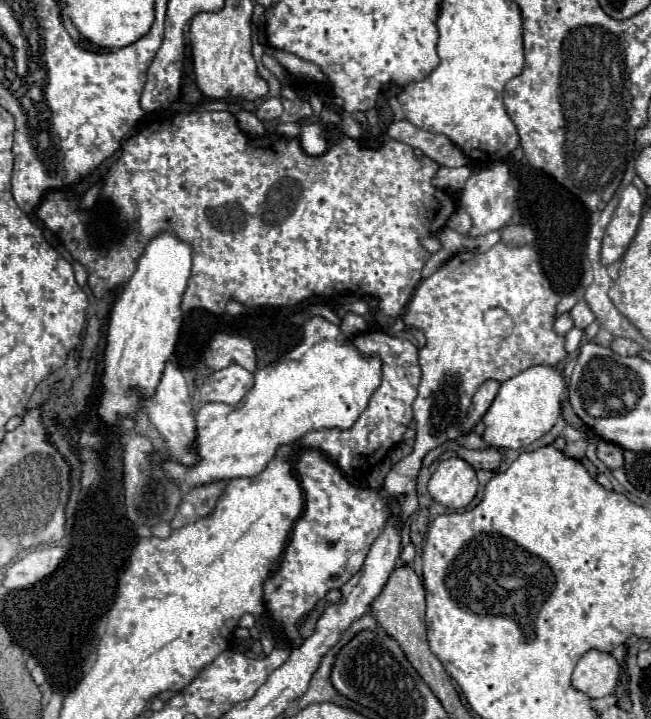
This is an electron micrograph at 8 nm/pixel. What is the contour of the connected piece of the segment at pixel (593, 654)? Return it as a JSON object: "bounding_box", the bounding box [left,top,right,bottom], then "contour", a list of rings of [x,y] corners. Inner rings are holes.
{"bounding_box":[572,650,620,698],"contour":[[[588,650],[572,674],[574,688],[586,692],[590,698],[602,698],[616,688],[620,664],[610,652]]]}

